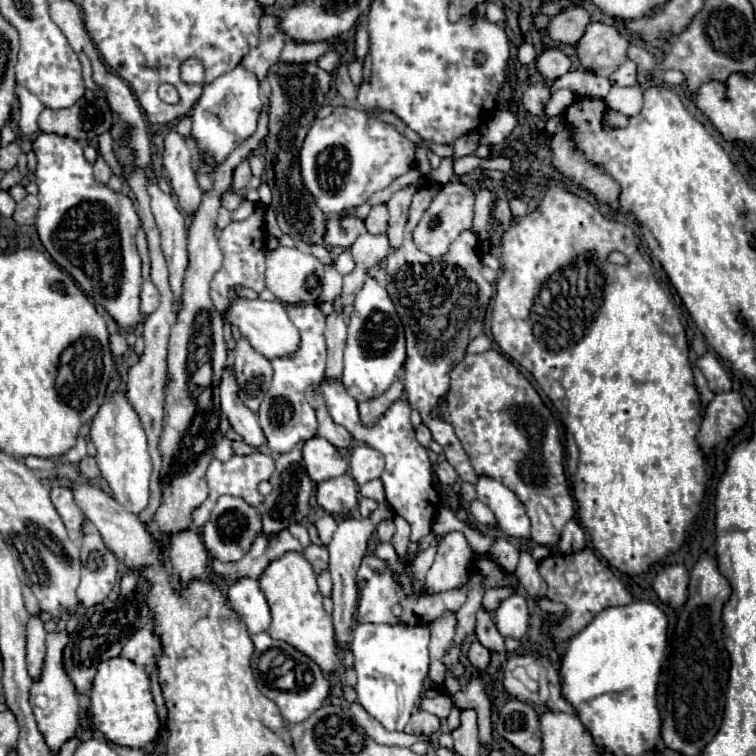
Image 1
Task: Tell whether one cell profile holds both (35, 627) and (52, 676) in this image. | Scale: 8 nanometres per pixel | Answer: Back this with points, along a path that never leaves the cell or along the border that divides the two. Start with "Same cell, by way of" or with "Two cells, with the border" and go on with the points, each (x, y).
Two cells, with the border (34, 681), (40, 680), (43, 673), (44, 659), (46, 656), (46, 634)

